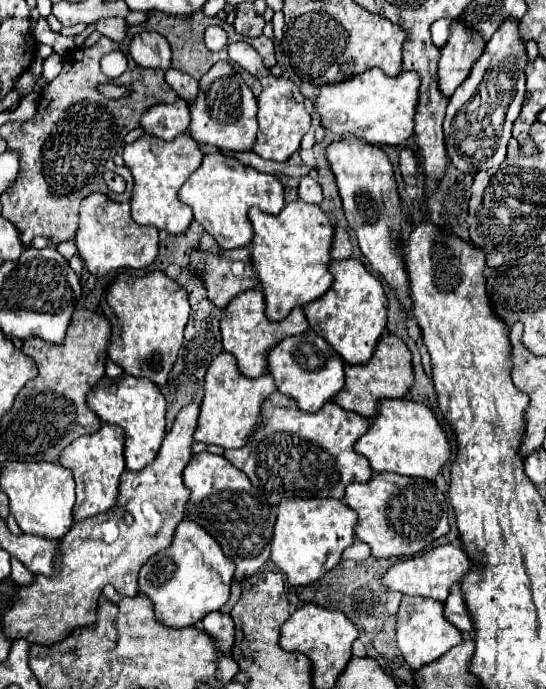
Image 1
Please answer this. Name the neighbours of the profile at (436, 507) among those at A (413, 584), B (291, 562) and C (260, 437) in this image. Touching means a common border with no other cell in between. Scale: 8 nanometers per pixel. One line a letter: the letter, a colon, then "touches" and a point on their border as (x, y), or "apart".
A: touches (417, 553)
B: touches (357, 516)
C: touches (354, 482)

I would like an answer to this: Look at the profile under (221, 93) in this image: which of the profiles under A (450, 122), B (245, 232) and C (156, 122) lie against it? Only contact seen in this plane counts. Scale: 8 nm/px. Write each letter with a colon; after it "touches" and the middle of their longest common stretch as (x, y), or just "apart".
A: apart
B: touches (223, 151)
C: touches (189, 117)

